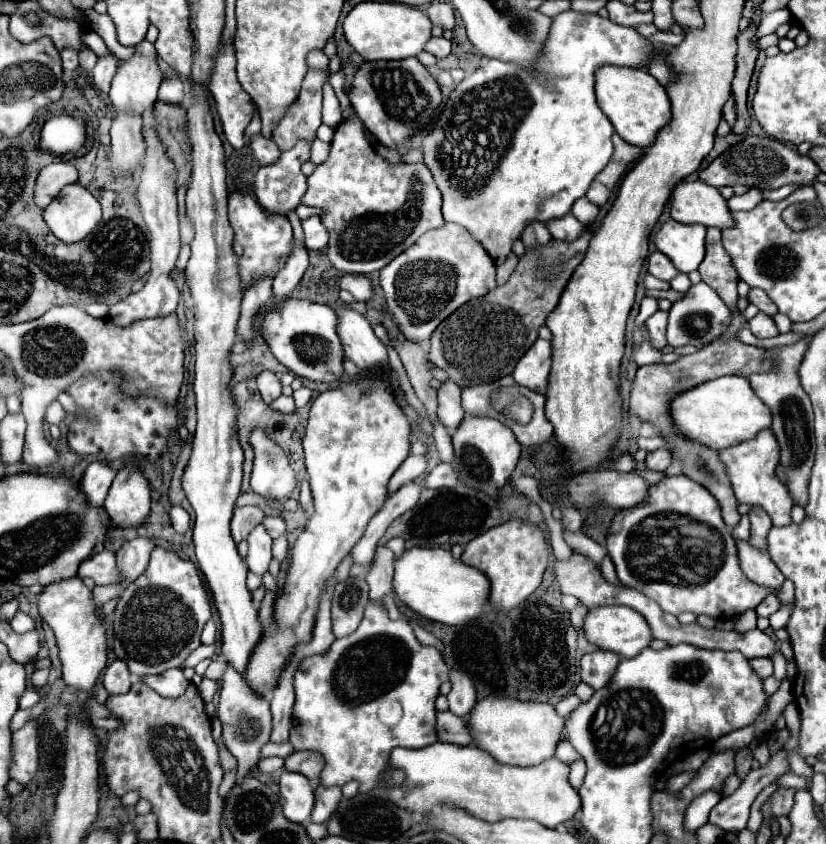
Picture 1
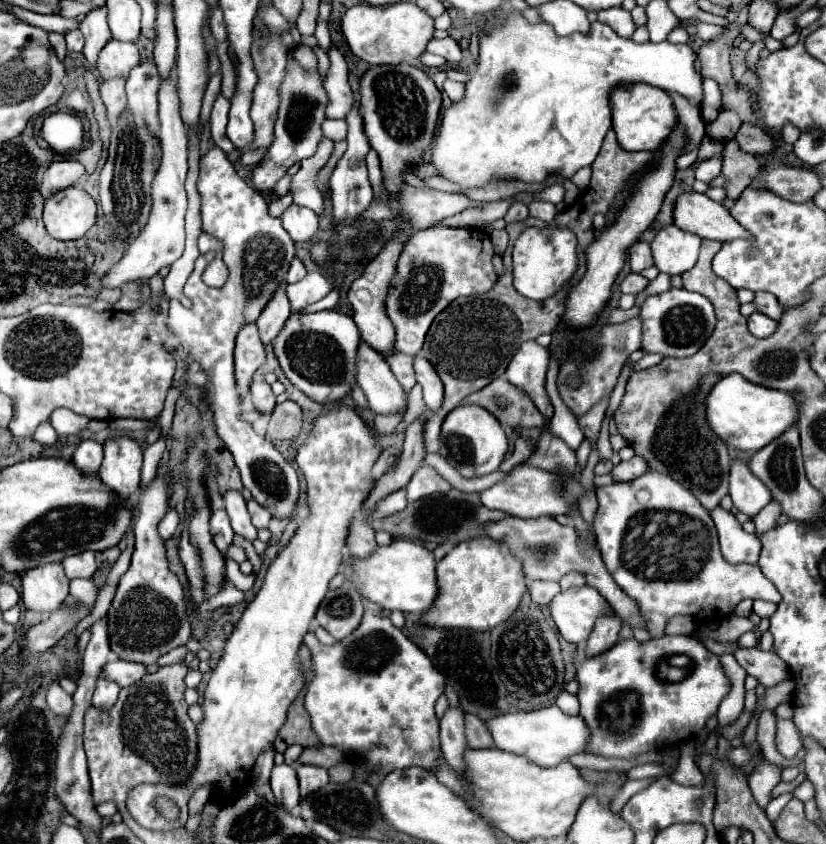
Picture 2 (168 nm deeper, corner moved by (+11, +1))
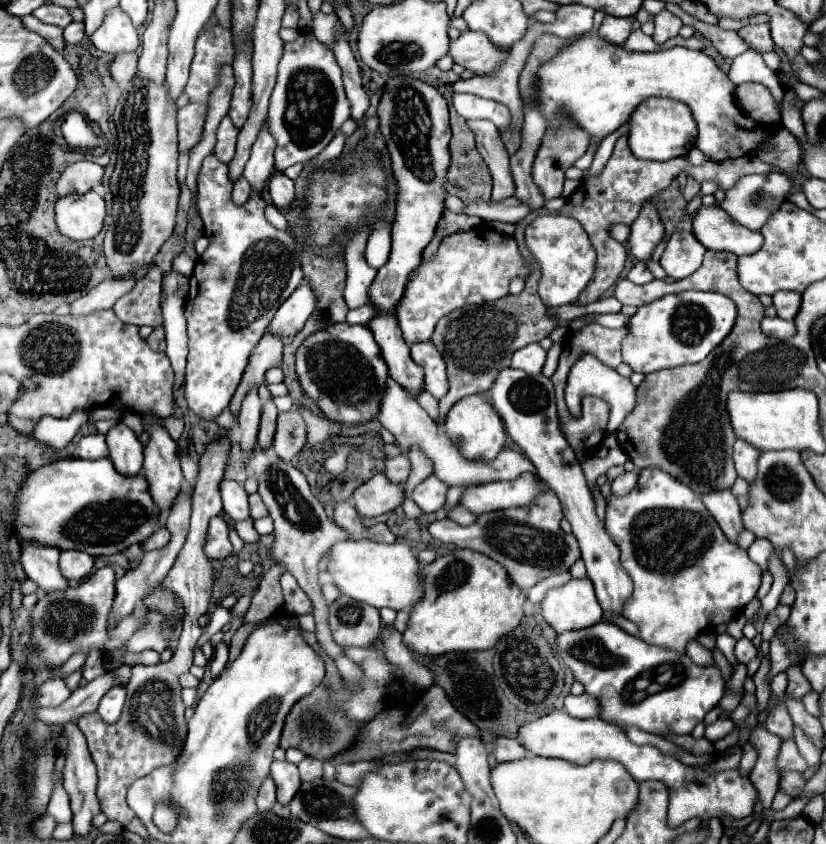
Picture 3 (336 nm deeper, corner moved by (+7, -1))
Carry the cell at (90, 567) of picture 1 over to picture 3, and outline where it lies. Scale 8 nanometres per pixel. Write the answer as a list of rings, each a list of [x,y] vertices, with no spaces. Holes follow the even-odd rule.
[[[64,550],[60,554],[60,570],[68,580],[84,580],[94,568],[94,558],[86,552]]]

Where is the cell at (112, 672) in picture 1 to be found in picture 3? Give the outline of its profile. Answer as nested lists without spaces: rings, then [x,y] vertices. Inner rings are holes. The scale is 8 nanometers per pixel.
[[[116,686],[102,696],[100,706],[98,706],[98,714],[104,718],[104,722],[112,724],[118,720],[122,706],[124,706],[124,698],[126,698],[126,688],[122,688],[122,686]]]

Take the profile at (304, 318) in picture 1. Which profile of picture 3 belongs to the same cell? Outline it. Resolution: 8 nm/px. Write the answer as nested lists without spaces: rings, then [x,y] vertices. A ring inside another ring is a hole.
[[[342,322],[330,324],[302,342],[296,350],[296,374],[306,396],[310,396],[330,420],[362,424],[378,416],[388,366],[382,360],[380,348],[368,326]]]

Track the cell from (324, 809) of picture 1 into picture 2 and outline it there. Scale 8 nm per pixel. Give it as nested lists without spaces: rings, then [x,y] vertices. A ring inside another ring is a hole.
[[[298,764],[296,768],[298,780],[300,780],[300,794],[302,798],[308,796],[310,792],[316,792],[324,784],[328,784],[328,770],[320,766],[310,766],[310,764]]]

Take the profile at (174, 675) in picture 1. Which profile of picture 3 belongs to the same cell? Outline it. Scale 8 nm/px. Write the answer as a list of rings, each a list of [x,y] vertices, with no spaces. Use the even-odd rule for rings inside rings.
[[[106,672],[92,682],[88,682],[84,688],[76,688],[72,696],[58,708],[38,708],[36,716],[44,718],[44,722],[52,724],[66,724],[72,722],[88,712],[94,712],[98,708],[98,700],[114,686],[118,686],[120,680],[114,672]]]

